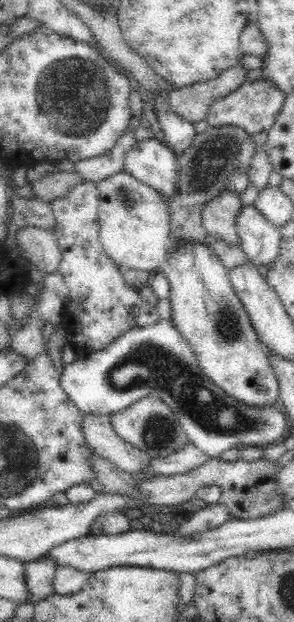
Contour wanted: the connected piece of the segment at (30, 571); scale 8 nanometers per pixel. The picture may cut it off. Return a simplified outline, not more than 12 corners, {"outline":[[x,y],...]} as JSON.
{"outline":[[48,556],[24,562],[30,603],[55,594],[57,566]]}

